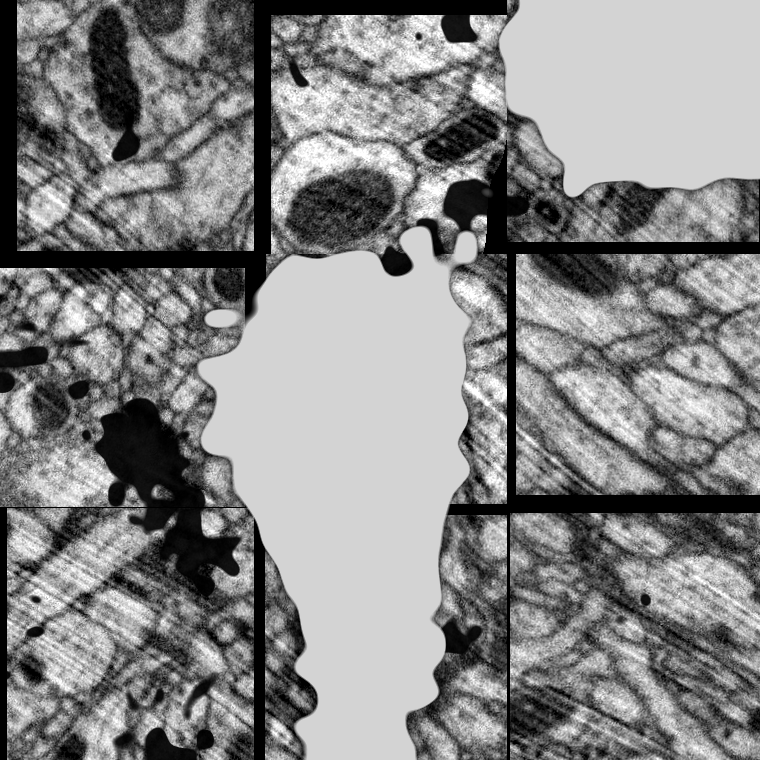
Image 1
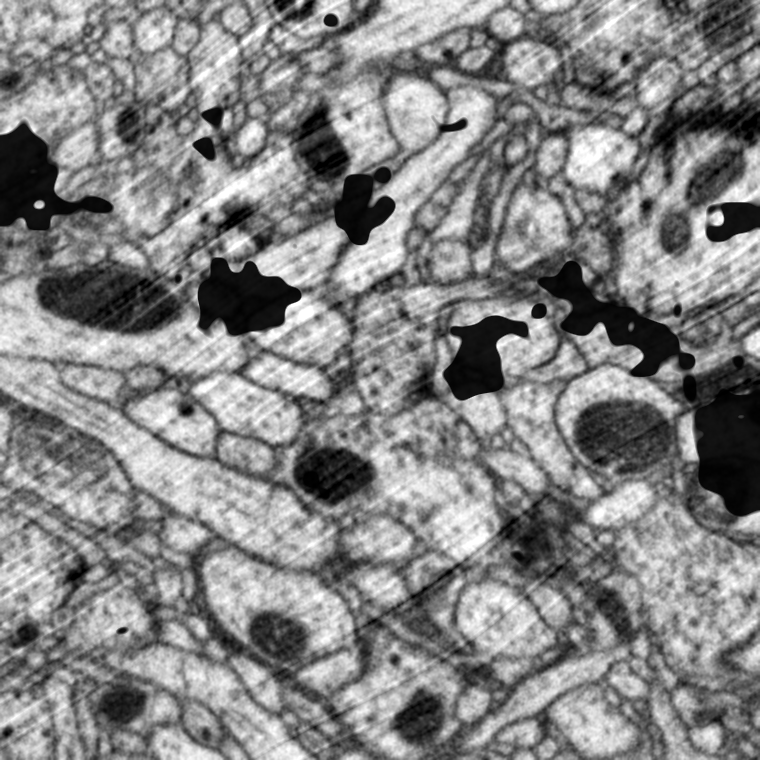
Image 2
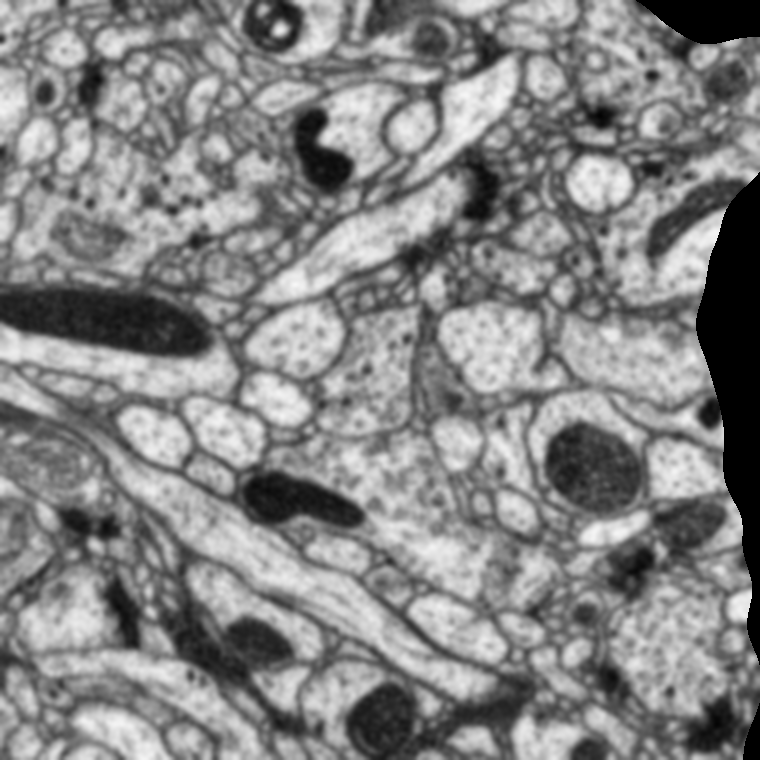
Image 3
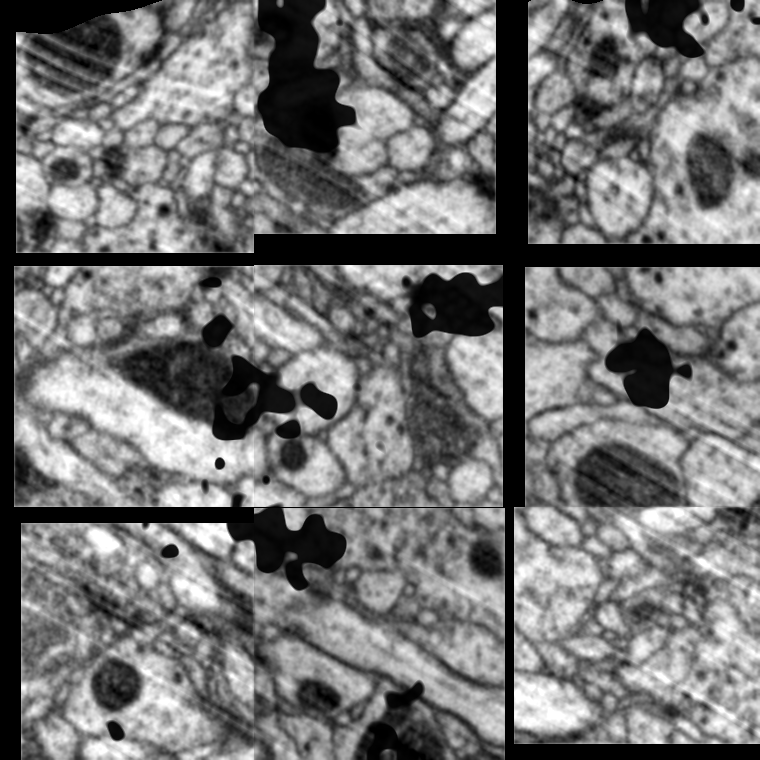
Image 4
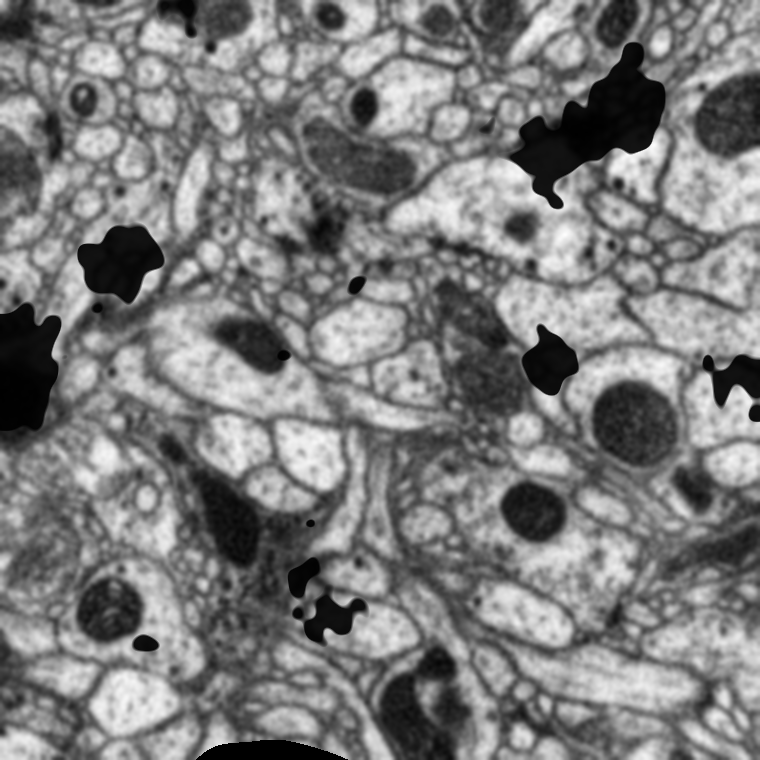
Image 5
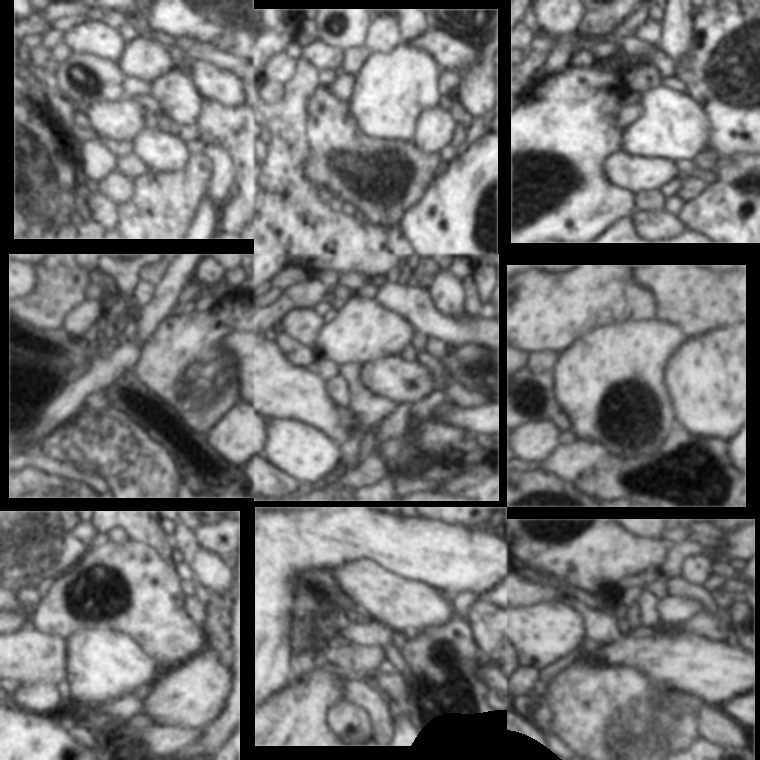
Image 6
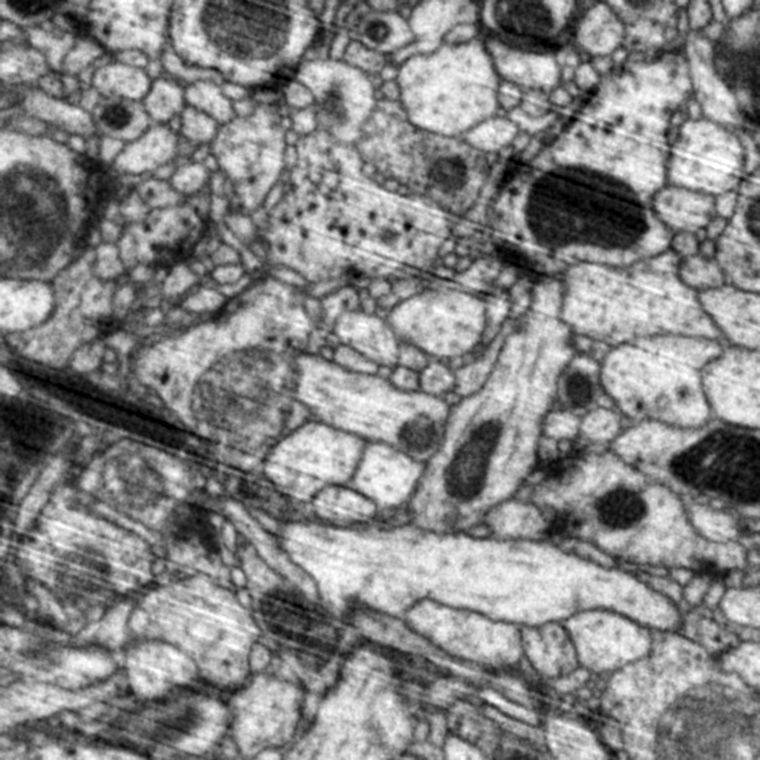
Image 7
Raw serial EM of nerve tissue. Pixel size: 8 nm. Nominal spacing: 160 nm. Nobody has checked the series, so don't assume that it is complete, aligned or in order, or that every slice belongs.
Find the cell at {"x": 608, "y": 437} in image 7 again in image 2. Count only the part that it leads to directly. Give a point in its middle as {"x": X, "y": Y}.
{"x": 477, "y": 403}

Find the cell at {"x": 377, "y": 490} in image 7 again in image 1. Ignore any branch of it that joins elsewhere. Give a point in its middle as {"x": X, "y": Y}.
{"x": 699, "y": 412}

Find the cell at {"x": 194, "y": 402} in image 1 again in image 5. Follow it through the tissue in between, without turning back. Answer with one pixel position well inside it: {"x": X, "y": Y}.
{"x": 360, "y": 60}

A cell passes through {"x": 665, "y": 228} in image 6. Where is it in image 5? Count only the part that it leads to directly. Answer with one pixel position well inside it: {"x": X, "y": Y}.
{"x": 641, "y": 277}

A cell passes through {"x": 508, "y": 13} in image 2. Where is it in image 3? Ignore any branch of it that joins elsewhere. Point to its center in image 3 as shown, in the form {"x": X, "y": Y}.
{"x": 512, "y": 34}

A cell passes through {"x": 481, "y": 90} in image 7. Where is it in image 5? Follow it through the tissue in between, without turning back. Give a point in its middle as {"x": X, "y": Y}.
{"x": 399, "y": 100}

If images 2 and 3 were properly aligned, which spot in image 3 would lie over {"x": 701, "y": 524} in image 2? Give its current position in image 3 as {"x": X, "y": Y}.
{"x": 664, "y": 556}

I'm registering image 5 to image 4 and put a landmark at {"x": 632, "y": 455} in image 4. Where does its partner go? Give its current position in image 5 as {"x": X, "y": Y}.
{"x": 645, "y": 389}

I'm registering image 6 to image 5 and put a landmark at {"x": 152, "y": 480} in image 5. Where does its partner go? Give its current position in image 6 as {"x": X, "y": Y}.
{"x": 160, "y": 459}

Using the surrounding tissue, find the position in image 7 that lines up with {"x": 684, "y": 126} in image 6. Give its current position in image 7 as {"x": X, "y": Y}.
{"x": 707, "y": 153}

